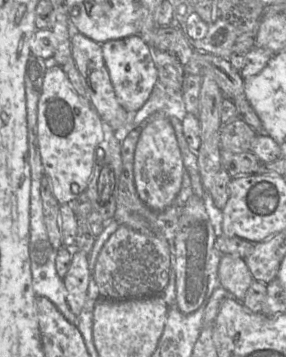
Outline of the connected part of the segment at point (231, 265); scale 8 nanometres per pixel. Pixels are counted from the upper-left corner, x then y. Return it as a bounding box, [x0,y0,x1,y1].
[218,254,253,302]

